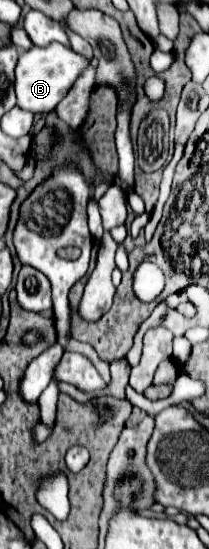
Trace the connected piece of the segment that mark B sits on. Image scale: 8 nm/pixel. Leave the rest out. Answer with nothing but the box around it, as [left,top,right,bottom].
[16,42,88,114]

